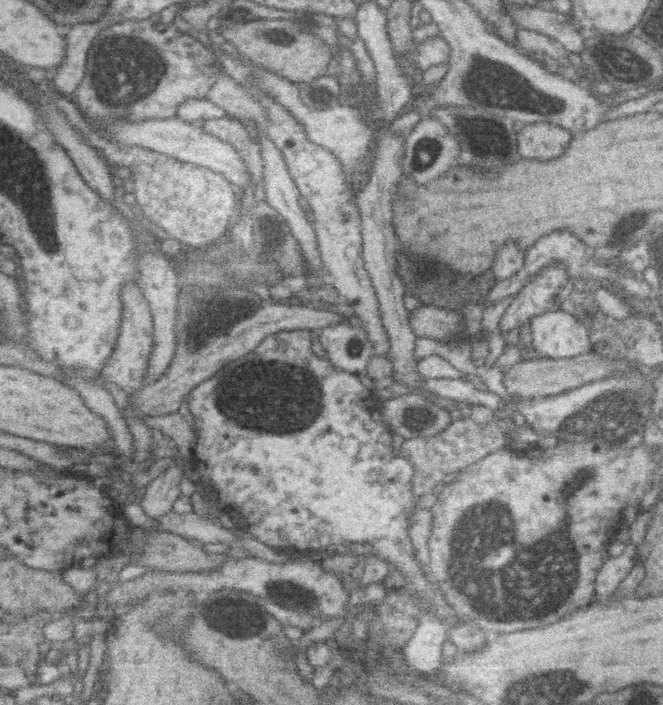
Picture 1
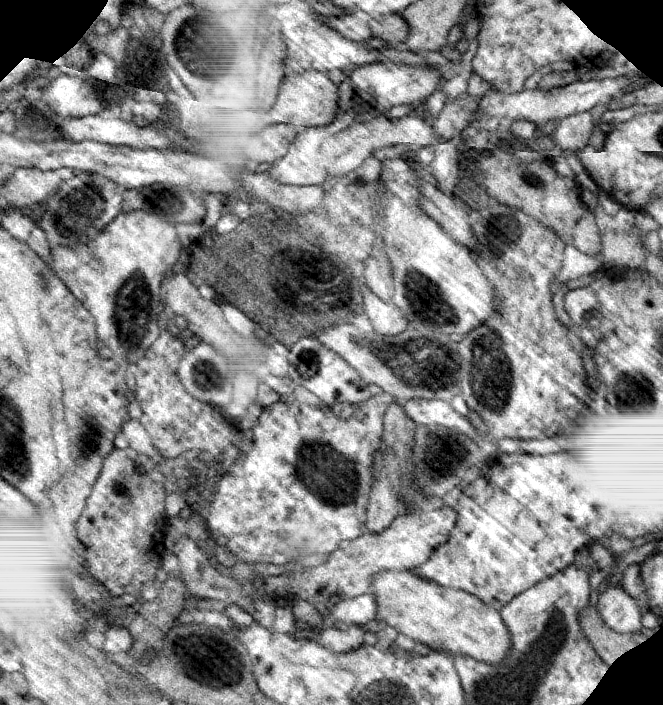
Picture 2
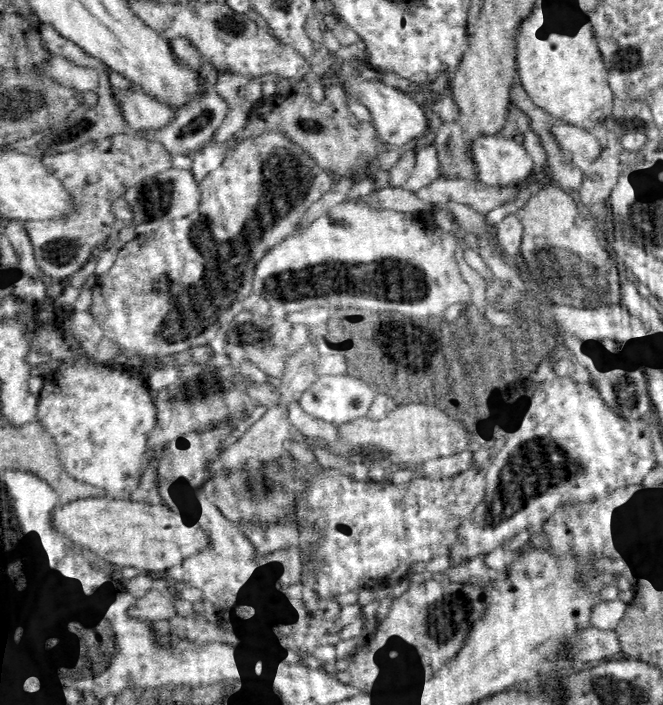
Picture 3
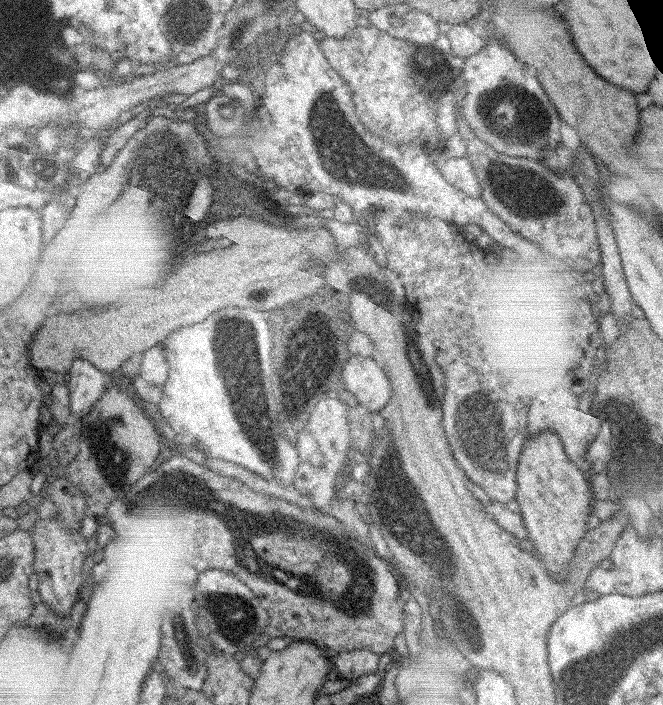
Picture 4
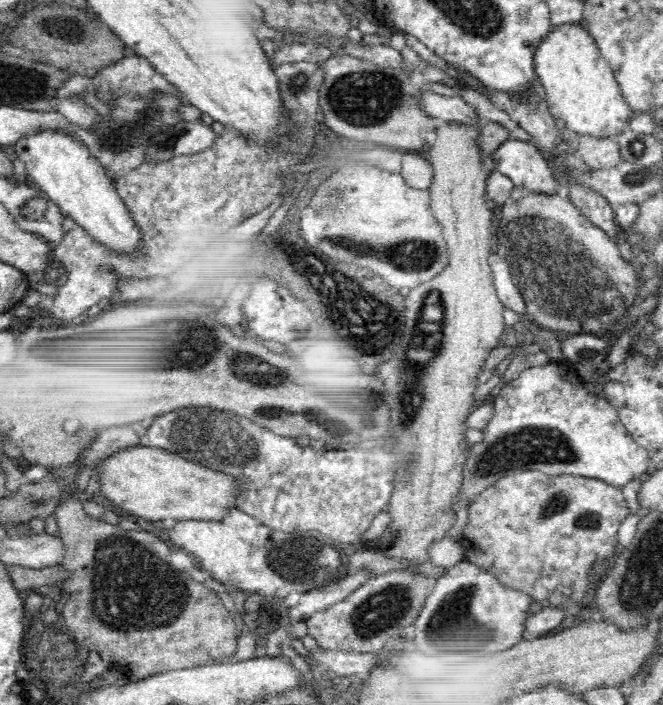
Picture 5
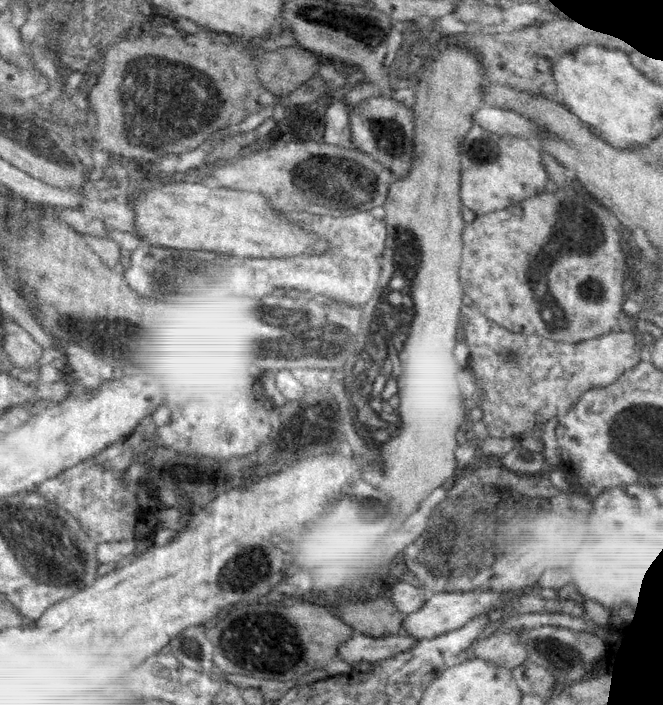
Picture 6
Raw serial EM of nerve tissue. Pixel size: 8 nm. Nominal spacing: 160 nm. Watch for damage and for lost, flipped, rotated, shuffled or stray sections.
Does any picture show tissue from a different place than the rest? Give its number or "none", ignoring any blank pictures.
none

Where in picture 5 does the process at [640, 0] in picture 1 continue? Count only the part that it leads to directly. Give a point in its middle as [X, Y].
[582, 91]

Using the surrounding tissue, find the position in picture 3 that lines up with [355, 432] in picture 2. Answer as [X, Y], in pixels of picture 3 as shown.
[276, 433]

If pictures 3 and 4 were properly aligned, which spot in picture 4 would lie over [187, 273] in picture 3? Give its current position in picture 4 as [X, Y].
[297, 563]

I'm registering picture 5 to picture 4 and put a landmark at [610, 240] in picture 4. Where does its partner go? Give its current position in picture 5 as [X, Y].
[322, 657]

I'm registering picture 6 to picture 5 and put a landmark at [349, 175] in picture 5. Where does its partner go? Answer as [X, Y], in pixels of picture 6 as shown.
[257, 563]

